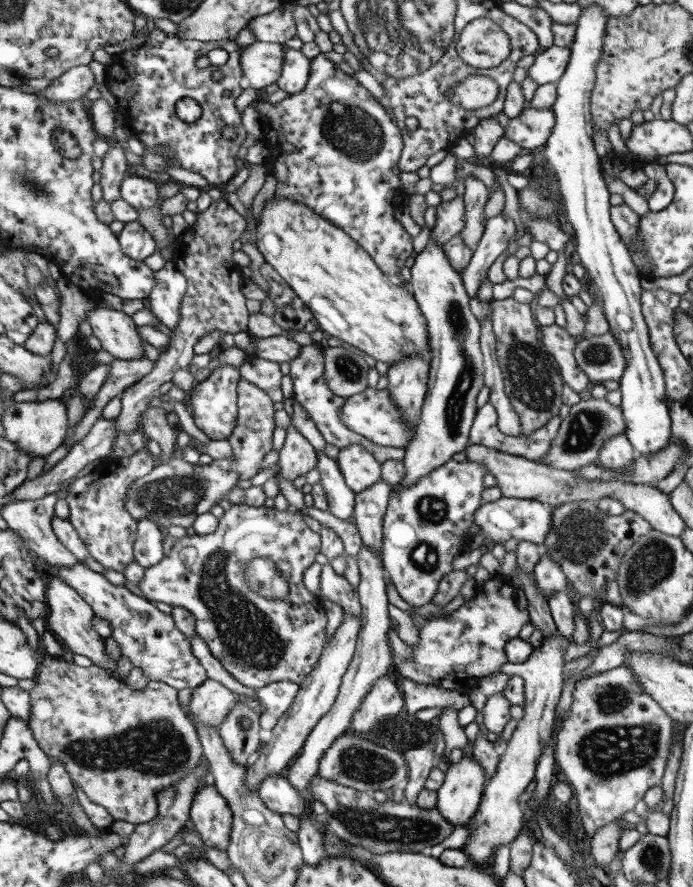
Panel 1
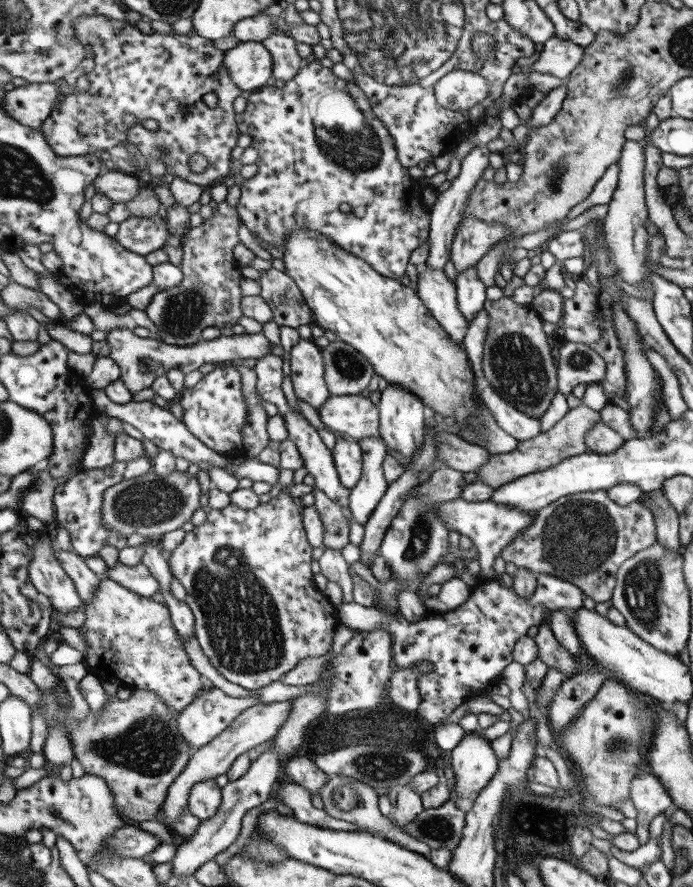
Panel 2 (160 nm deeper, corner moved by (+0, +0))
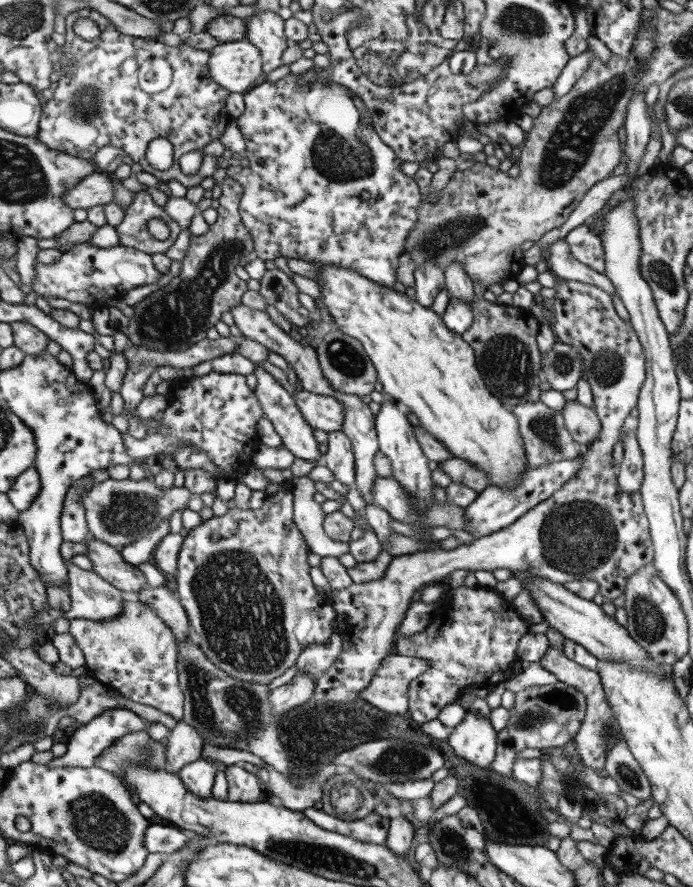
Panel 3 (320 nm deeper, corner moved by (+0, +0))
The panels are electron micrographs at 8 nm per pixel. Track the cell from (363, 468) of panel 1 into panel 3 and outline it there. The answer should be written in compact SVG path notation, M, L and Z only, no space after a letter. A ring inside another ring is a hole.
M340 430L327 433L322 462L337 482L348 487L355 485L355 452L349 439Z

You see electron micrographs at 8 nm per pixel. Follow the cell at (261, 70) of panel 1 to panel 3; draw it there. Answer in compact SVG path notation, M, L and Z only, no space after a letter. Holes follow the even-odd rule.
M249 40L215 46L211 59L211 77L231 92L247 93L259 85L264 63L261 50Z

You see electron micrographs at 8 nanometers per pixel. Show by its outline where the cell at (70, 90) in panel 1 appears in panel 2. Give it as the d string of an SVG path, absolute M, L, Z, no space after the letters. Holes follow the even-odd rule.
M54 82L29 83L28 85L15 87L6 92L4 104L7 104L7 106L5 106L4 110L11 112L11 117L17 119L21 125L41 130L47 118L51 116L53 108L57 106L63 95L65 94L59 92L59 88L57 88Z

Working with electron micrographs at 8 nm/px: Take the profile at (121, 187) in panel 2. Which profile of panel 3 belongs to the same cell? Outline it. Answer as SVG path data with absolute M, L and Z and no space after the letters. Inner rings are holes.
M97 172L81 180L78 185L64 192L64 201L71 207L88 208L106 205L114 199L114 184L119 181L106 172Z

